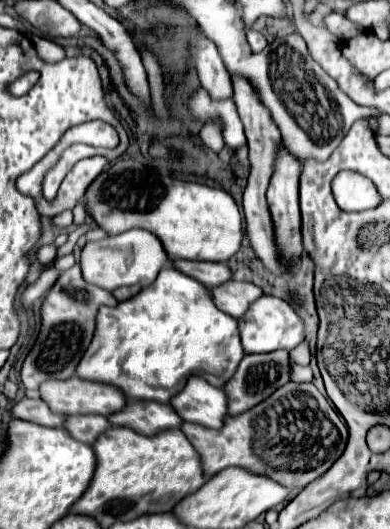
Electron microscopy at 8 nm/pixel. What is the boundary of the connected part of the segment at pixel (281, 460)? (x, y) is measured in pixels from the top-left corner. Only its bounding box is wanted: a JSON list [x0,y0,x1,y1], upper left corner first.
[181,380,347,490]

